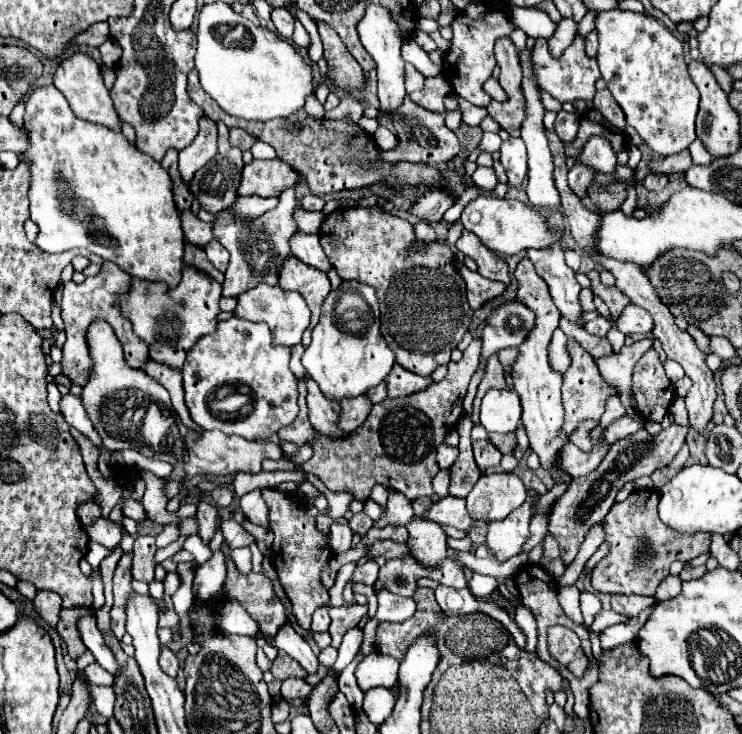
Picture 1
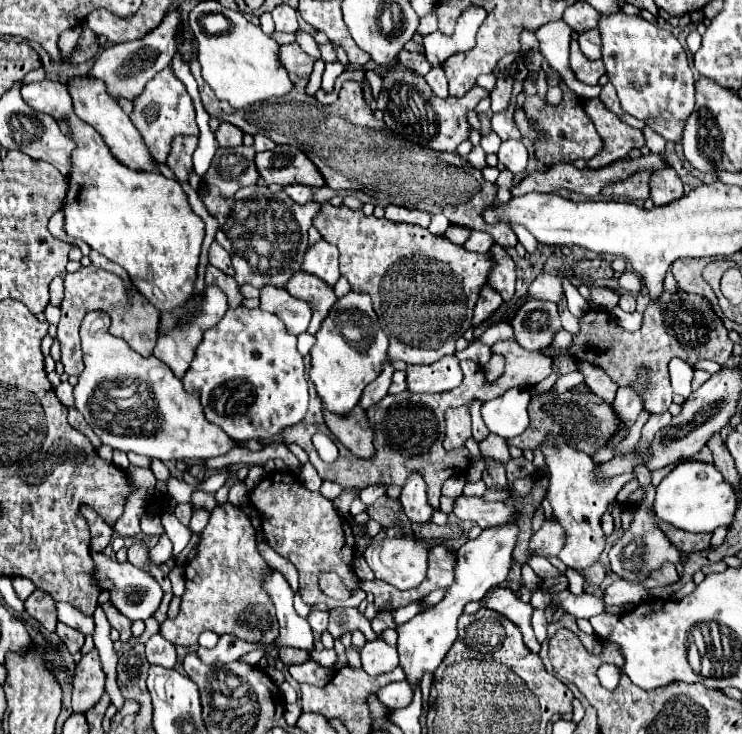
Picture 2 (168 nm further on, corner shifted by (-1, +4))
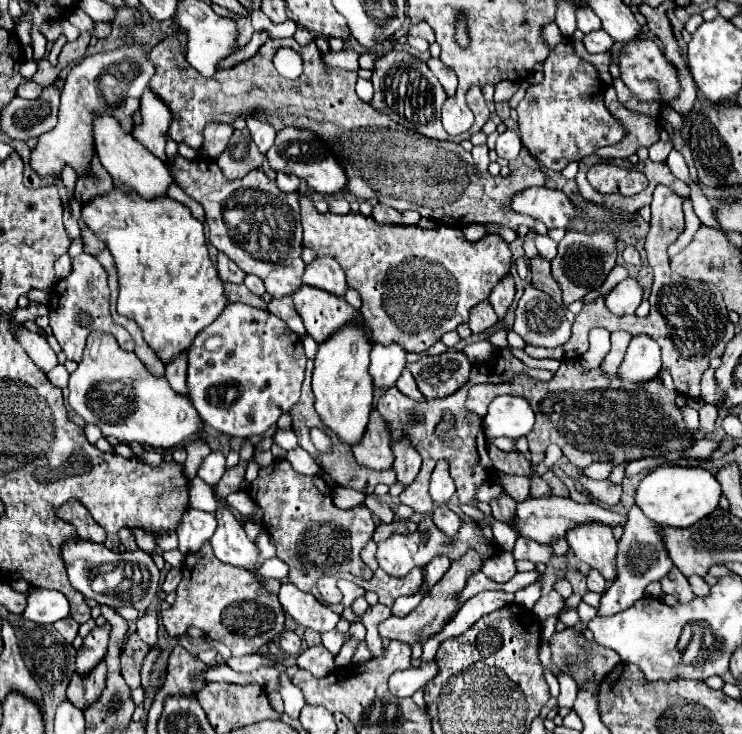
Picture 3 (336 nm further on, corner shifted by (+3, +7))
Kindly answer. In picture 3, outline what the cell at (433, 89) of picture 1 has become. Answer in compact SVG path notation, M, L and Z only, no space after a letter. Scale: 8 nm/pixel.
M430 58L426 64L434 72L434 76L438 78L438 82L442 84L444 92L448 96L454 96L454 88L456 88L456 76L454 76L454 72L450 68L446 68L438 58Z

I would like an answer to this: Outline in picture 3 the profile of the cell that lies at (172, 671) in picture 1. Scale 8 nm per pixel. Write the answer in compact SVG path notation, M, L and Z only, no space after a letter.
M148 610L142 618L138 618L138 636L152 648L158 640L156 632L158 632L158 614L154 610Z

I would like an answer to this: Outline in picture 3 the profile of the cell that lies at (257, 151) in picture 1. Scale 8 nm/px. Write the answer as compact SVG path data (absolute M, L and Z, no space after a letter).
M246 118L248 122L248 130L250 130L250 138L254 140L254 144L258 146L258 150L262 154L268 152L268 148L274 144L274 138L276 138L276 130L272 126L266 126L262 122L258 122L256 118Z

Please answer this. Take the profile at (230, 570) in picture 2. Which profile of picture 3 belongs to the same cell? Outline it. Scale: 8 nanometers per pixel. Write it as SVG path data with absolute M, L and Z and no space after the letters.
M204 542L198 552L186 556L182 582L176 592L176 602L160 612L164 628L172 638L182 638L190 626L196 626L204 630L206 636L226 644L232 650L232 656L244 656L258 652L282 634L284 612L278 596L258 588L258 584L254 584L254 580L250 580L240 568L222 564L214 556L210 542Z

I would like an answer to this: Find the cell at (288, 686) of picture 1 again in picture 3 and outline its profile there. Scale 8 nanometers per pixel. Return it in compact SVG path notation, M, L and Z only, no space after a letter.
M312 646L306 648L300 656L298 656L298 668L300 670L308 670L312 676L316 678L324 678L334 670L334 662L332 662L332 654L324 648L324 646Z

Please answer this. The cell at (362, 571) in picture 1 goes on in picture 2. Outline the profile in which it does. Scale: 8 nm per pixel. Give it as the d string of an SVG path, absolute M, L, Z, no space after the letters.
M400 535L400 537L394 537L394 539L384 537L384 539L376 541L374 545L370 545L364 551L364 557L366 557L366 563L370 565L370 569L374 571L376 579L394 585L396 589L414 589L426 577L430 549L432 547L426 545L426 543L422 543L422 541L414 541L414 539L406 537L406 535Z

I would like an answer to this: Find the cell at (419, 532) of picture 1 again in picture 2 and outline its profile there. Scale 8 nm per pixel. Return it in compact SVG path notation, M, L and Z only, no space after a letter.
M414 471L414 473L408 475L408 479L402 487L400 503L402 503L402 509L412 523L416 523L416 521L418 523L428 523L434 509L430 507L430 503L426 499L426 483L424 483L420 473Z

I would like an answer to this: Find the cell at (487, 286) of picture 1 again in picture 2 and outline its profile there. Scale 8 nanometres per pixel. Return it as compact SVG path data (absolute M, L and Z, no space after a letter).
M486 285L480 293L480 299L476 303L474 309L474 317L472 317L472 325L478 327L482 321L486 321L488 317L492 317L492 313L502 305L502 297L498 295L498 291L494 291L490 285Z

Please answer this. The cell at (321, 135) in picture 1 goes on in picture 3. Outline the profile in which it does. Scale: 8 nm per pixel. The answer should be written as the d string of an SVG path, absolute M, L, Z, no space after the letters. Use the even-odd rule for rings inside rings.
M176 30L172 36L166 36L160 44L156 44L150 52L150 58L156 64L156 74L150 80L150 88L154 88L154 92L158 92L158 96L162 96L162 100L166 100L166 104L170 104L170 110L174 112L174 124L170 124L170 138L176 144L186 144L188 148L198 150L202 146L202 130L206 124L210 122L226 122L232 124L236 120L236 116L248 118L254 116L260 122L264 120L266 124L274 126L276 132L292 126L296 130L310 130L314 132L318 138L322 138L326 142L326 146L330 148L330 152L336 156L336 160L340 162L340 166L346 172L346 190L352 192L356 198L362 200L370 200L376 198L382 204L396 208L396 210L418 210L424 218L432 218L432 220L440 220L446 226L456 226L456 228L466 228L470 224L500 224L500 226L508 226L512 230L518 230L518 226L526 224L528 228L534 228L534 220L530 220L528 216L520 216L516 212L506 212L502 208L502 204L510 204L510 196L522 188L530 188L530 186L546 186L546 174L542 168L528 168L528 166L520 166L514 172L510 172L506 178L502 176L490 176L490 172L480 172L474 166L474 160L470 156L470 152L466 152L460 144L454 142L438 142L438 140L430 140L418 132L410 132L406 128L402 128L400 124L394 124L388 116L384 116L382 112L378 112L376 108L370 108L368 102L360 100L354 92L354 84L358 80L356 72L346 72L346 70L334 70L330 74L322 74L324 64L322 64L322 54L318 52L316 44L308 44L308 46L298 46L294 38L276 38L276 40L268 40L256 56L236 64L234 68L222 68L222 72L218 72L218 76L214 76L214 80L206 80L202 76L198 76L198 72L194 72L194 68L190 68L190 64L186 62L186 32L184 30ZM280 46L290 46L294 48L302 60L304 60L304 72L300 78L296 80L288 80L284 76L278 74L278 70L272 64L272 58L276 54L276 50Z

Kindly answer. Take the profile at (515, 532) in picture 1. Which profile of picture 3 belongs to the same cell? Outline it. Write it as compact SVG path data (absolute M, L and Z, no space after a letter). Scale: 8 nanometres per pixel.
M470 548L462 558L454 560L454 562L450 564L448 572L446 572L446 574L442 576L442 580L440 580L440 582L430 590L430 594L428 594L428 596L418 604L416 610L412 610L412 612L410 612L408 616L404 616L404 618L390 616L388 620L380 622L380 626L378 626L380 636L386 636L386 638L390 638L390 640L402 640L402 642L408 644L408 646L414 646L416 642L424 644L426 640L438 636L438 634L444 630L444 626L448 624L448 620L452 620L454 612L458 610L460 592L466 588L468 578L470 578L472 574L480 572L482 566L484 566L484 558L482 558L476 550Z

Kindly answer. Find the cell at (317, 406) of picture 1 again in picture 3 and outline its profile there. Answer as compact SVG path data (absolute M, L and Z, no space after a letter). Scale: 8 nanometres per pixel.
M378 410L370 412L370 422L366 426L366 432L362 440L352 446L352 454L358 464L374 470L384 470L392 466L394 454L390 450L390 436Z

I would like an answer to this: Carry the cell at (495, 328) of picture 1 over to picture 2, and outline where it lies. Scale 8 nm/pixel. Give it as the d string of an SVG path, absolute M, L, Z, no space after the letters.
M532 301L534 305L522 305L518 321L514 321L514 333L518 343L528 351L542 351L552 345L554 335L562 329L558 307L552 301Z

